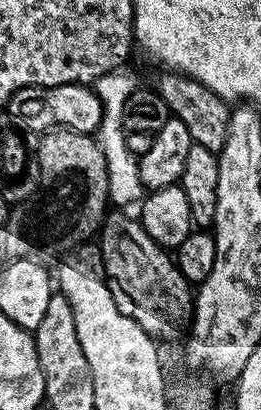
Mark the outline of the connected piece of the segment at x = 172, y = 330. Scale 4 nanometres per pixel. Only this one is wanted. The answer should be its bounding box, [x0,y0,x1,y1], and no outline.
[99,211,194,339]

